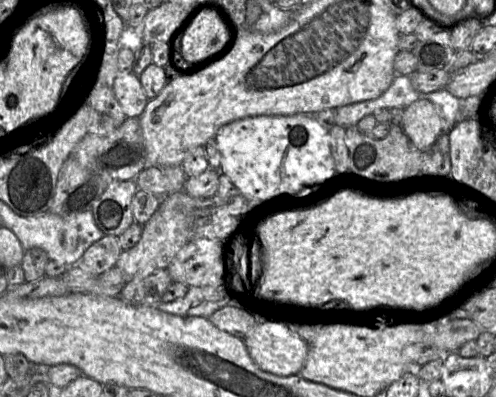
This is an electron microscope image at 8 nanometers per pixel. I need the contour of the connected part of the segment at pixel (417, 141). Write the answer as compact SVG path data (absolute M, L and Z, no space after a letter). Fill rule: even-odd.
M420 98L405 108L401 128L419 150L429 150L443 134L441 111L431 101Z

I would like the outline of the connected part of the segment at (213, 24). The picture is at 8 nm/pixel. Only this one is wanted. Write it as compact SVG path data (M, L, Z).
M212 10L199 13L185 31L180 49L186 61L206 61L230 47L233 31Z

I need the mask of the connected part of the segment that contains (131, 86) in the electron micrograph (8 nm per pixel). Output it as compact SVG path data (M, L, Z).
M119 73L113 83L114 95L127 118L140 117L149 99L140 83L139 76Z

